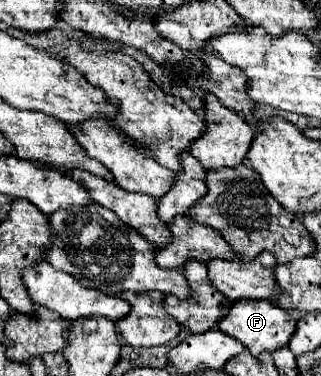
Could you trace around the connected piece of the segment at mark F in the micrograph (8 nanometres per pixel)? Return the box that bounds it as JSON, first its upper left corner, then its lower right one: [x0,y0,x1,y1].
[218,299,296,357]

